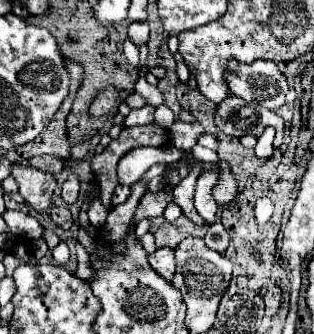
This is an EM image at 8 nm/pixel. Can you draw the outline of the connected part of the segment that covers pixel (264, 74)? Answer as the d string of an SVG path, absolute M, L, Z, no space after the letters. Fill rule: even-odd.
M233 61L229 63L227 83L231 95L247 103L265 105L267 109L279 109L289 91L285 75L273 61L255 61L251 65Z

